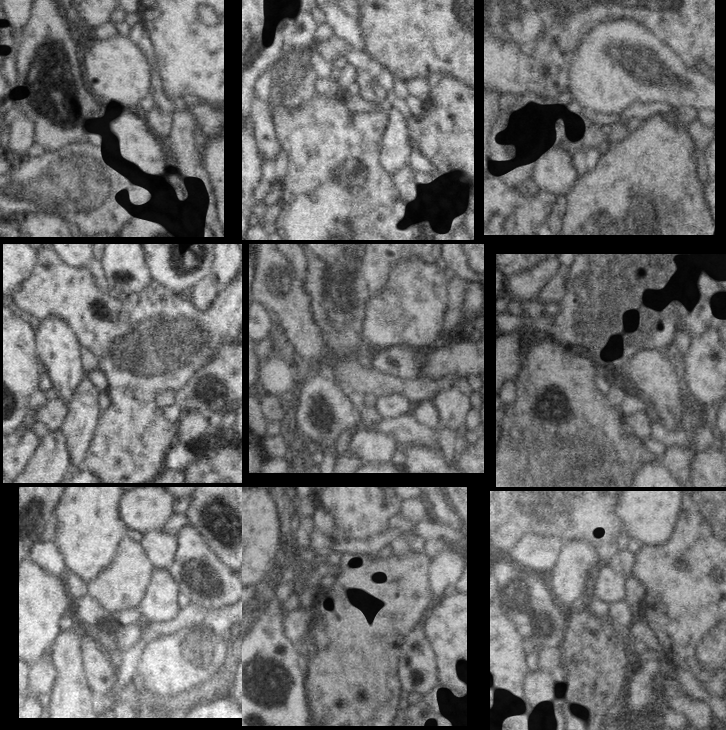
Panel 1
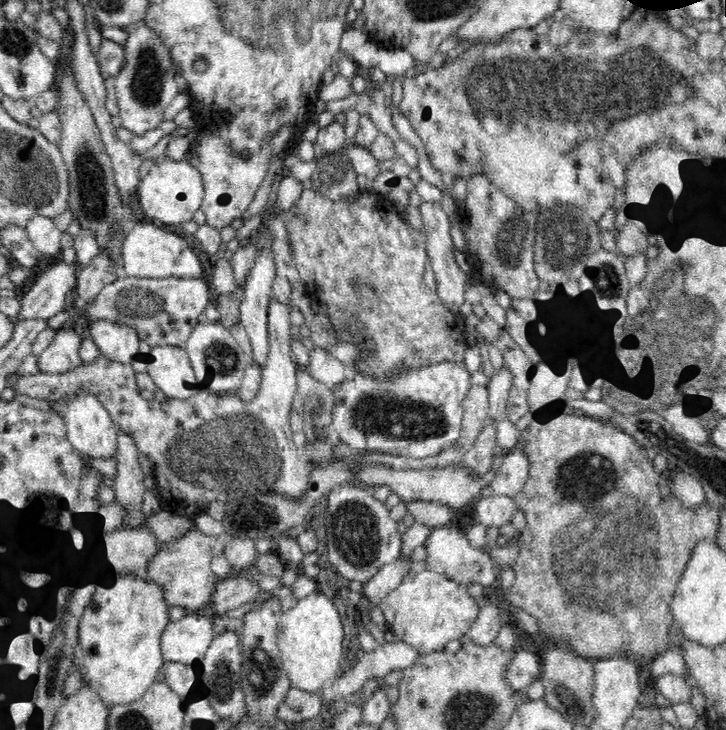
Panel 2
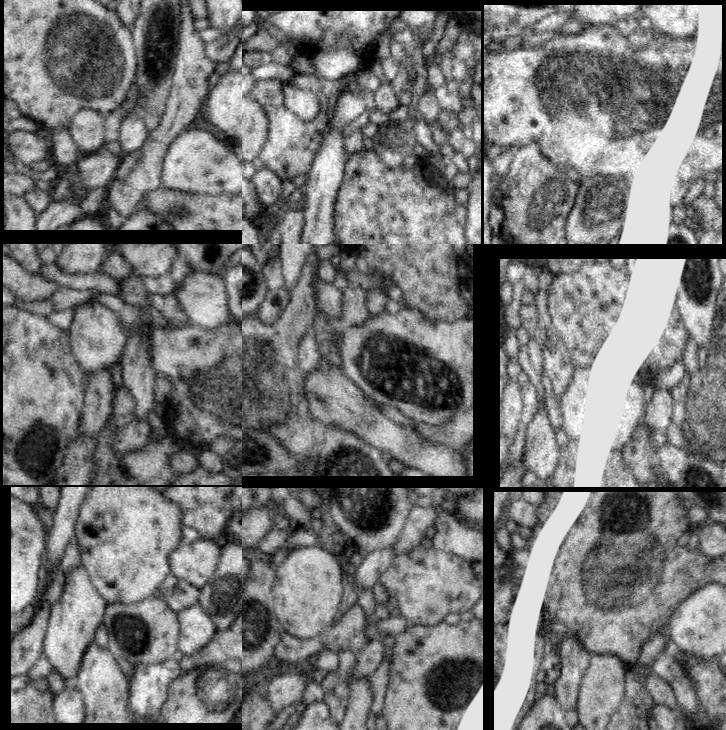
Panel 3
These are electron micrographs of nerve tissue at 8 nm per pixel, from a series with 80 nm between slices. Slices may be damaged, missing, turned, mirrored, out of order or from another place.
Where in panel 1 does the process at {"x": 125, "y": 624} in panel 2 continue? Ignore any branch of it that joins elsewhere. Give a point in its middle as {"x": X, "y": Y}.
{"x": 89, "y": 529}

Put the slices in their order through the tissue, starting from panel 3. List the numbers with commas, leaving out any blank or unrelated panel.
3, 2, 1

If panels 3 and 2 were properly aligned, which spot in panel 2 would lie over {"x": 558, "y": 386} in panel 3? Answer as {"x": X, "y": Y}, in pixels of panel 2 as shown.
{"x": 519, "y": 380}

